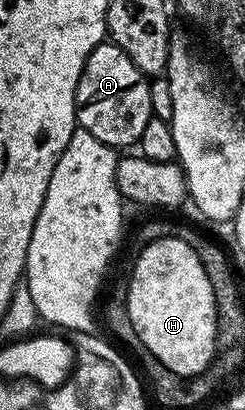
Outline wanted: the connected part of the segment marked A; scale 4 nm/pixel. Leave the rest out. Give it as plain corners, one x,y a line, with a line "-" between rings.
103,41
88,57
74,98
74,118
92,137
104,141
110,147
133,148
144,133
144,125
152,118
150,110
150,79
128,61
116,44

